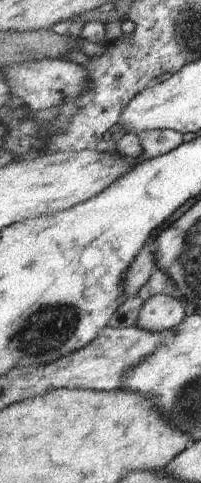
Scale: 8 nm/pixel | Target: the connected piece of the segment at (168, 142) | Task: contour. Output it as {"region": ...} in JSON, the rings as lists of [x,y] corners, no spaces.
{"region":[[[151,129],[138,132],[143,145],[143,158],[154,159],[179,148],[185,142],[185,136],[171,129]]]}

